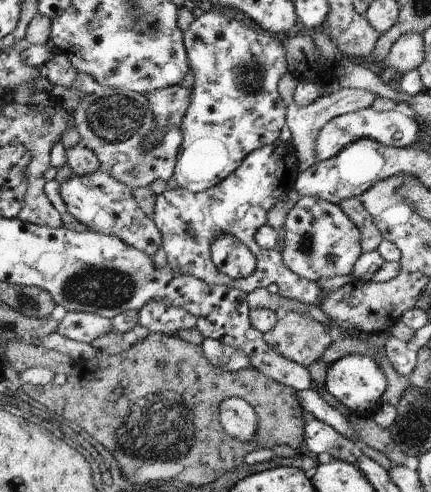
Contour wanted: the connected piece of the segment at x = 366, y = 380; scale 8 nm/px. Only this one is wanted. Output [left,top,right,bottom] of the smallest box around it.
[324,355,388,416]

